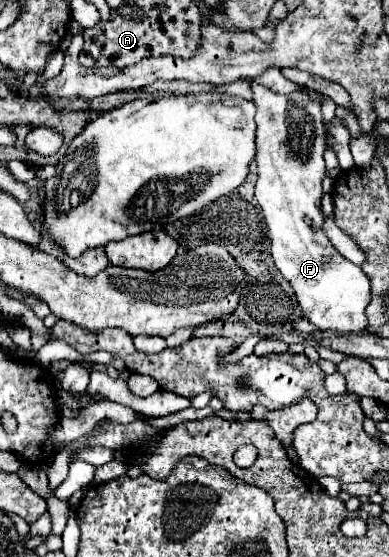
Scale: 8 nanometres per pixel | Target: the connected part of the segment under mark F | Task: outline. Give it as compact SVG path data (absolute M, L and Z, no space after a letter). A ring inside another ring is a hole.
M248 80L254 92L254 104L256 104L256 164L258 164L258 180L256 180L256 198L264 212L266 224L268 224L268 238L272 248L272 258L282 270L282 276L292 284L298 304L304 312L304 316L318 326L320 330L332 330L336 334L364 334L366 332L366 306L370 304L370 282L366 274L360 270L360 266L348 262L338 254L338 250L330 244L328 236L322 230L324 214L320 210L322 200L322 178L324 178L324 126L322 126L322 114L320 104L310 100L302 92L290 92L290 94L276 94L270 88L258 84L256 80ZM340 296L348 296L348 314L344 312L344 306Z

